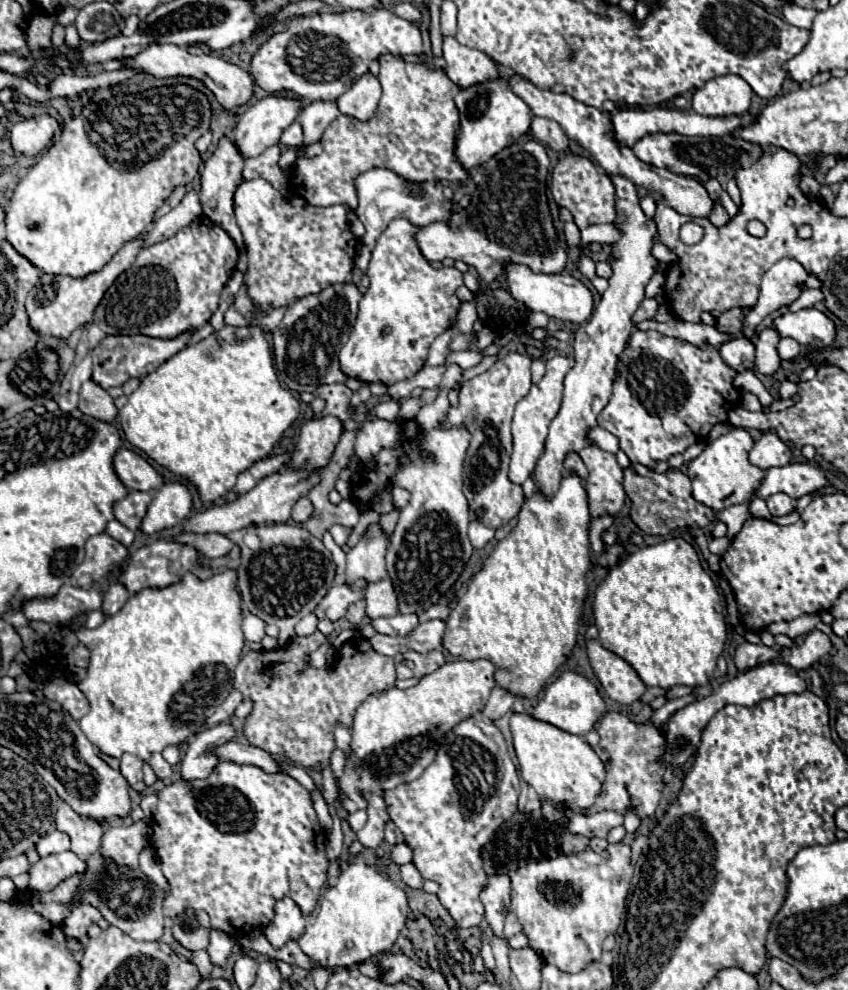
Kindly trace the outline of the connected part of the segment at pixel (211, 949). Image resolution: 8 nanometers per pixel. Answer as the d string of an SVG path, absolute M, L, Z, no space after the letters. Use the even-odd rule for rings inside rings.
M213 929L213 931L211 931L211 943L209 943L209 947L207 947L207 953L209 953L211 963L221 967L221 965L227 961L227 957L229 957L233 945L235 945L235 941L233 941L229 935L225 935L223 931L215 931L215 929Z

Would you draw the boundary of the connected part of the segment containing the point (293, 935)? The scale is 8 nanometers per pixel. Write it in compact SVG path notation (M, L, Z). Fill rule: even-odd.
M281 899L275 905L275 919L265 927L267 941L281 949L287 941L297 941L305 933L305 917L293 899Z

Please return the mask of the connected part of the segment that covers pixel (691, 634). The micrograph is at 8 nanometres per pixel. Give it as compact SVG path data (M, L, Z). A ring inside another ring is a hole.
M669 539L669 541L657 543L657 545L641 547L641 549L637 549L635 553L631 553L627 559L623 559L621 563L617 563L615 567L611 567L609 573L607 573L607 577L603 579L603 583L601 583L601 585L597 587L597 591L595 591L593 615L595 615L595 625L597 625L597 629L599 629L599 643L601 643L605 649L617 653L621 659L625 659L625 661L637 671L637 675L641 677L641 681L643 681L647 687L669 689L669 687L675 687L675 685L687 685L687 687L701 687L701 685L707 685L709 679L713 677L715 669L717 669L717 659L721 657L721 653L723 653L723 649L725 649L725 643L727 643L725 599L718 593L714 582L711 581L711 577L703 571L695 549L693 549L687 541L683 541L683 539Z

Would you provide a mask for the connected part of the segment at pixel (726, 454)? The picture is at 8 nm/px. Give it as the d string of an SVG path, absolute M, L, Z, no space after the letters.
M733 429L709 443L703 453L687 465L687 475L693 483L693 497L713 511L751 501L757 493L757 487L761 487L761 479L765 477L763 469L749 463L751 447L753 439L745 429Z

